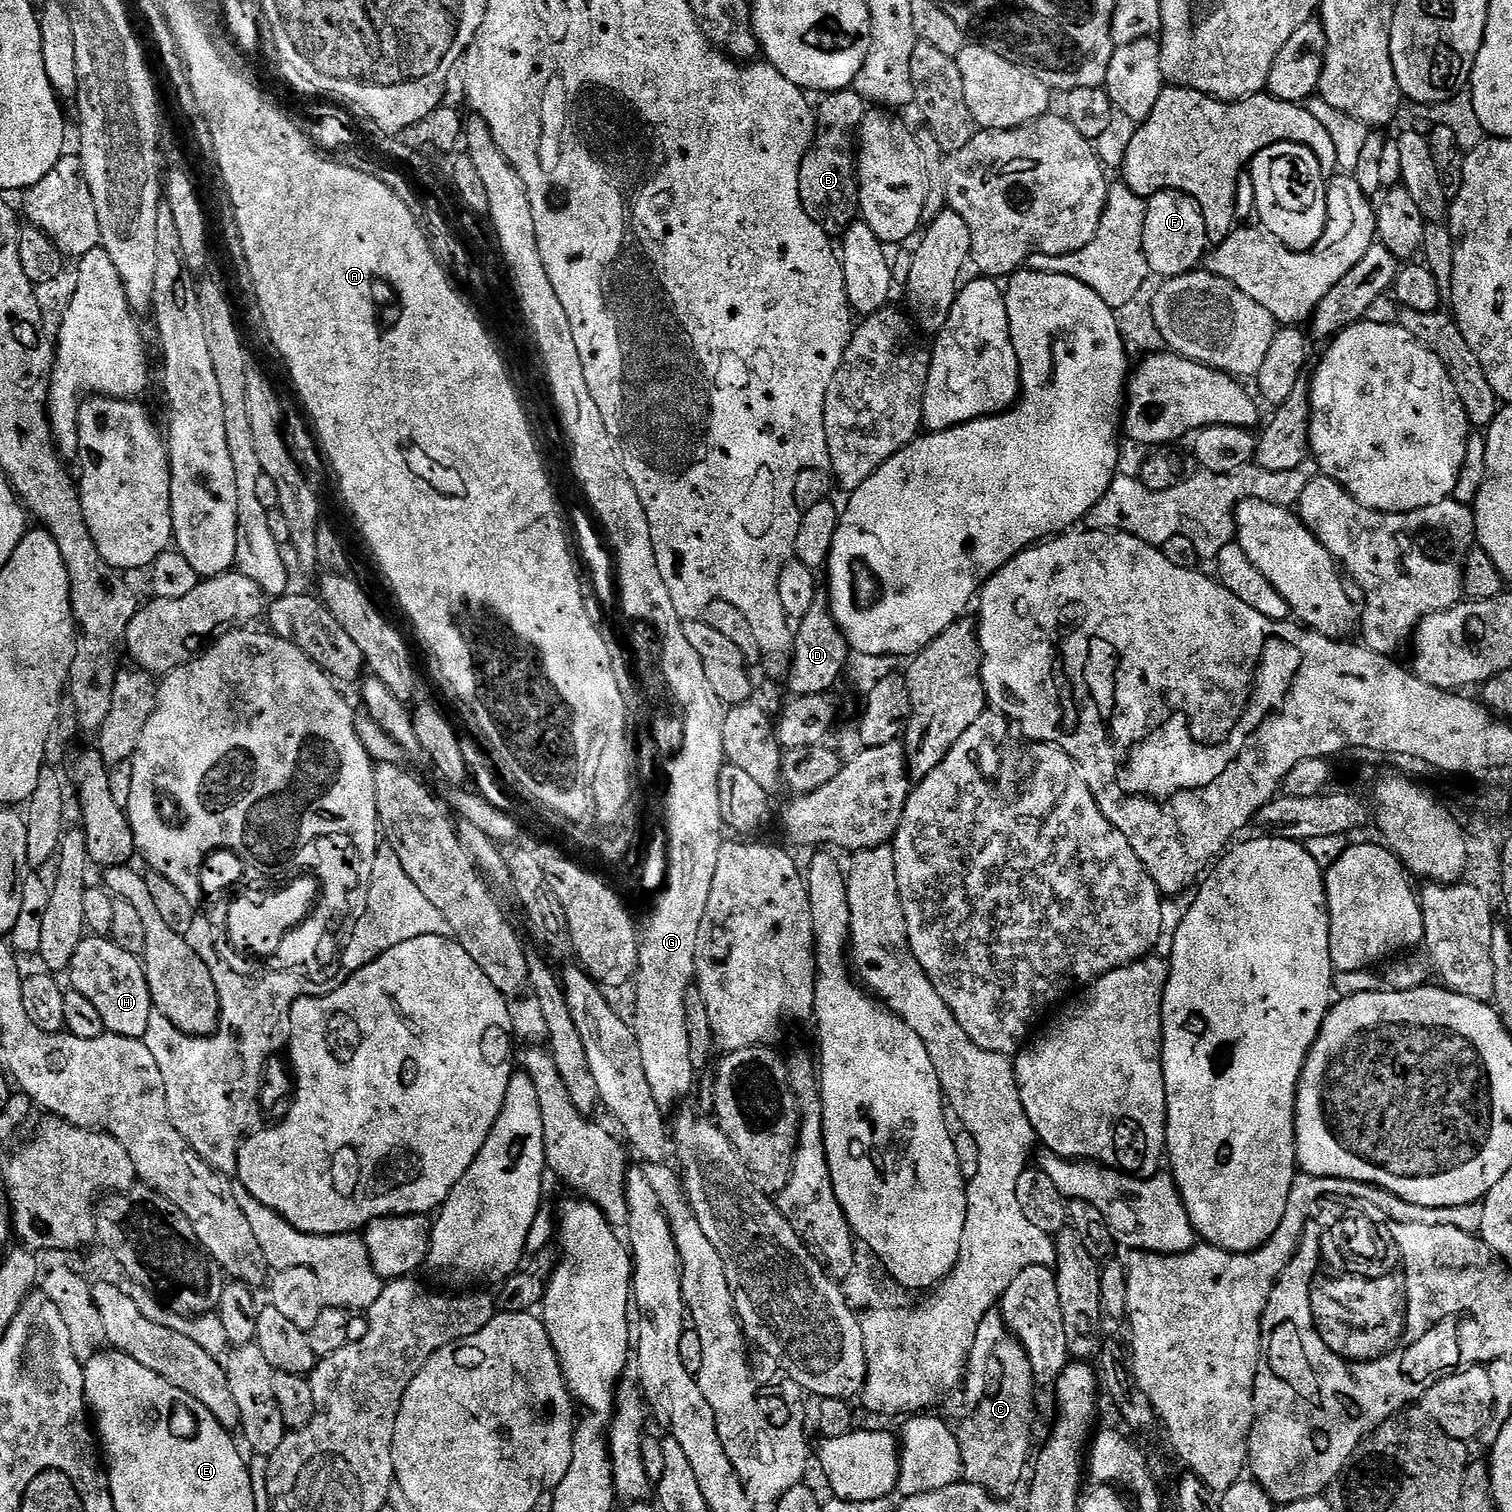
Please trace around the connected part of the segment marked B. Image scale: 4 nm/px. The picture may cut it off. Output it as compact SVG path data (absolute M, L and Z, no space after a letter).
M854 90L842 92L829 92L824 100L815 109L816 113L816 139L807 154L802 158L802 166L798 174L798 194L806 214L813 220L827 236L833 238L843 237L844 231L851 224L857 223L860 211L860 181L856 175L856 162L858 159L858 133L860 123L866 111L866 102Z

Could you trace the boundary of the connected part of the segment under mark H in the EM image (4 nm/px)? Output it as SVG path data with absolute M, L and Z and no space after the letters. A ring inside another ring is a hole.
M89 935L80 941L78 950L74 950L66 976L72 979L71 991L82 994L82 998L86 998L94 1010L98 1010L105 1033L143 1040L154 1009L141 957L122 950L122 946L110 938Z

